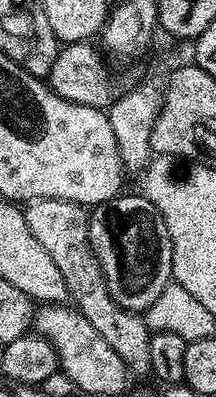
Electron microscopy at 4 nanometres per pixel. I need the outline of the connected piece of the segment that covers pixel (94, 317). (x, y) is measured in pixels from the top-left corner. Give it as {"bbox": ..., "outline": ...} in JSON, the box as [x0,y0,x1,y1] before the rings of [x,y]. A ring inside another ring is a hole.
{"bbox":[23,198,151,377],"outline":[[[41,198],[30,201],[23,208],[23,217],[33,230],[33,238],[45,246],[49,258],[61,270],[61,278],[65,278],[67,295],[73,301],[74,307],[84,318],[121,354],[121,362],[130,368],[136,377],[147,376],[151,371],[151,355],[149,354],[149,342],[151,332],[138,312],[131,312],[123,308],[109,294],[109,286],[105,282],[105,274],[97,262],[95,252],[91,249],[89,212],[86,207],[77,202],[58,200],[57,198]]]}

